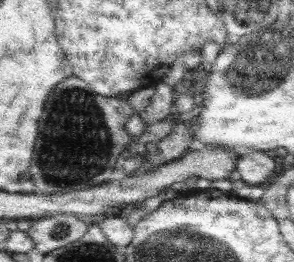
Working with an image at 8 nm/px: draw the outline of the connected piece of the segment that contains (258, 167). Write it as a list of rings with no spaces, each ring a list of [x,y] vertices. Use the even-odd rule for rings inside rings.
[[[263,151],[237,155],[237,163],[235,163],[235,170],[245,184],[261,184],[269,178],[274,168],[275,163]]]

